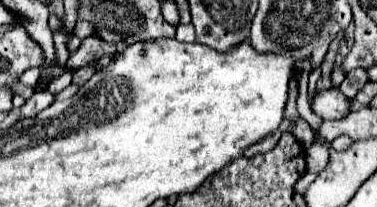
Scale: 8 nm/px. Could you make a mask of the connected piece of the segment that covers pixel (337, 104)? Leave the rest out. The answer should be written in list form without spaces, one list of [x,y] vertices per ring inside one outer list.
[[[323,90],[313,98],[313,112],[323,120],[339,120],[351,112],[351,100],[339,90]]]

